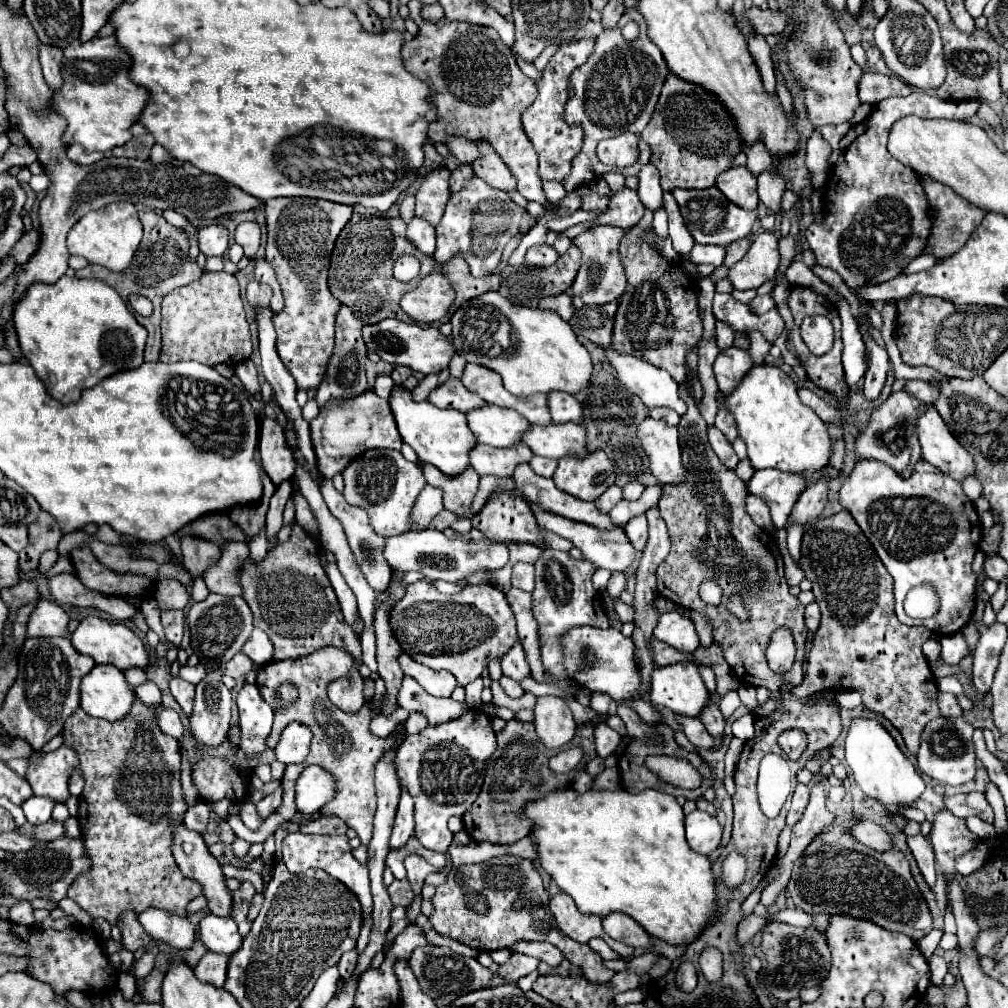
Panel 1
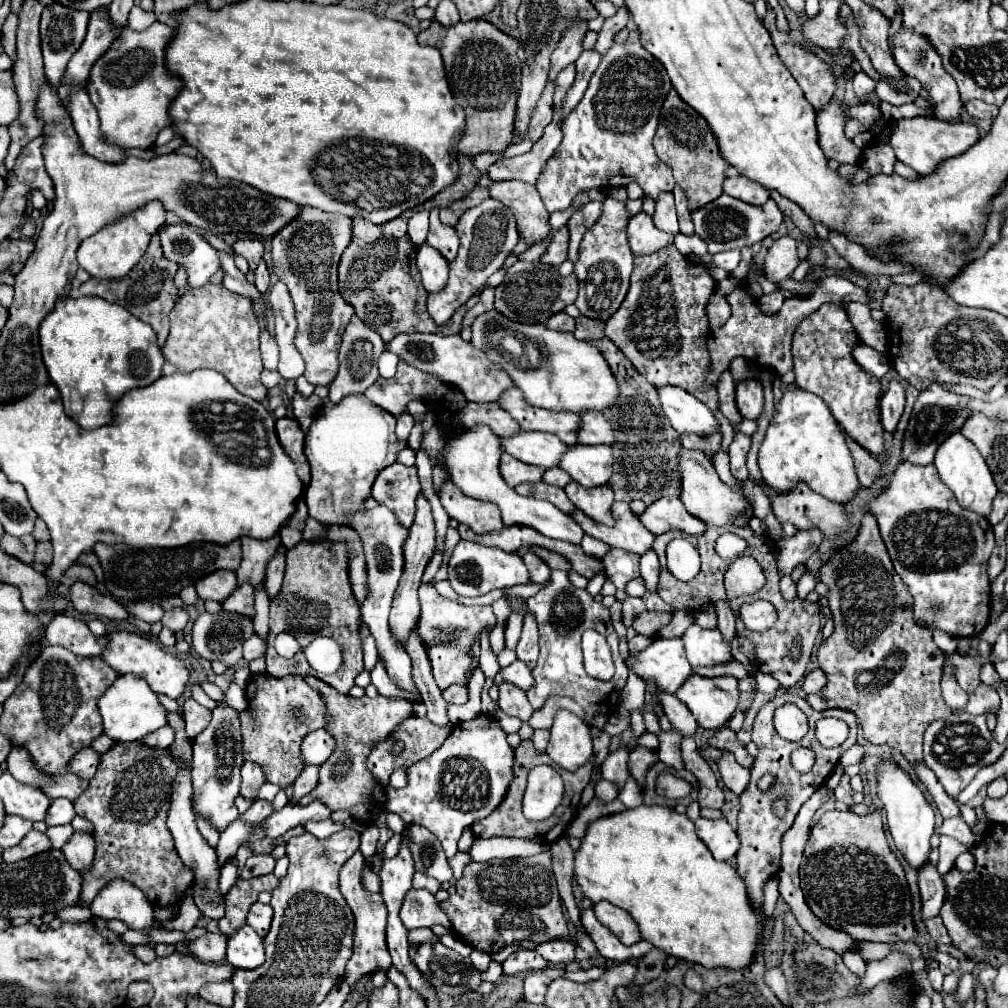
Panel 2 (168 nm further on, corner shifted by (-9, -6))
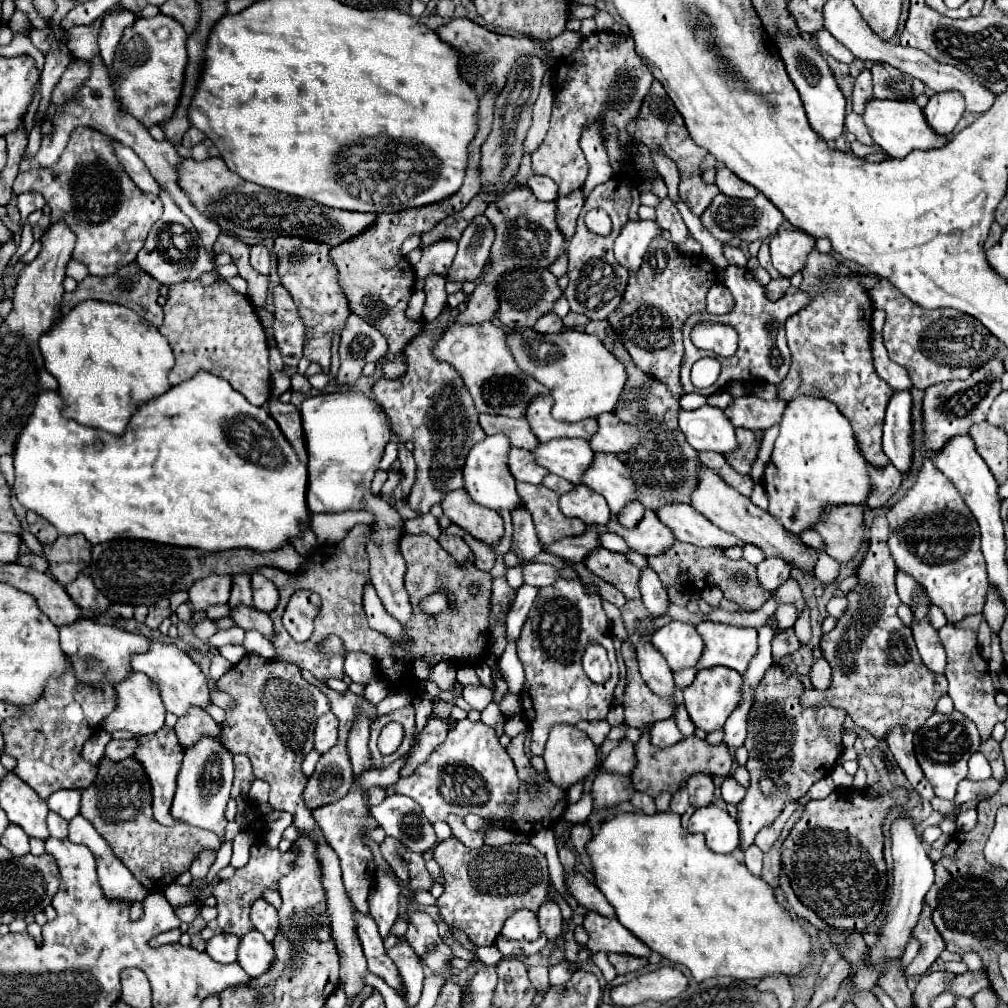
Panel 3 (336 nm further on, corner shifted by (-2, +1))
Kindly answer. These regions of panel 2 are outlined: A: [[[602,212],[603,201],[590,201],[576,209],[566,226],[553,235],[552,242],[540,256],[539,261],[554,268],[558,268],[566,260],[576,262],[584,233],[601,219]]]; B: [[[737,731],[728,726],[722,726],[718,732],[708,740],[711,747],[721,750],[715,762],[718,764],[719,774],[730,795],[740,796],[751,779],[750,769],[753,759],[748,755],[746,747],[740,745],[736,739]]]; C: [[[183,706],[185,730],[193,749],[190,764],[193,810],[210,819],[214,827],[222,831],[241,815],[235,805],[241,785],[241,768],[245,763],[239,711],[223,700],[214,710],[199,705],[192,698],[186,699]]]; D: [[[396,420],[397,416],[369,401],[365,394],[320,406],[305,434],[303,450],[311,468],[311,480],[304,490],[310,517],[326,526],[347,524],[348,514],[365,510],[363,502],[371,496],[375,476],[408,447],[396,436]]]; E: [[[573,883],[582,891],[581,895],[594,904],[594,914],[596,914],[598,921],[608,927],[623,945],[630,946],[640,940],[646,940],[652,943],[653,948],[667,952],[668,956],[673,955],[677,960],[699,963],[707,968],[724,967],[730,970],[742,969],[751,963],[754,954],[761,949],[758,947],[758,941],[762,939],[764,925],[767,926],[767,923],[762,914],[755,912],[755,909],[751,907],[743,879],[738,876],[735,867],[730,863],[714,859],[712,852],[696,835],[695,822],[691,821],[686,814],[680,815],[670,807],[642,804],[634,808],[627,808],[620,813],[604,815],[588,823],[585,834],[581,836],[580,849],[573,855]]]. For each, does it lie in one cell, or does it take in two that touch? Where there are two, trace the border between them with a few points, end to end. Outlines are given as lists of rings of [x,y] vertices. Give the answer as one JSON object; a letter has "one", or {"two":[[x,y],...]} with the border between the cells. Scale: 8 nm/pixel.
{"A":{"two":[[566,226],[568,234],[567,259]]},"B":{"two":[[721,750],[723,748],[729,750],[742,766],[749,769]]},"C":{"two":[[212,710],[209,723],[191,739]]},"D":"one","E":{"two":[[594,904],[605,900],[620,906],[633,918],[642,939]]}}

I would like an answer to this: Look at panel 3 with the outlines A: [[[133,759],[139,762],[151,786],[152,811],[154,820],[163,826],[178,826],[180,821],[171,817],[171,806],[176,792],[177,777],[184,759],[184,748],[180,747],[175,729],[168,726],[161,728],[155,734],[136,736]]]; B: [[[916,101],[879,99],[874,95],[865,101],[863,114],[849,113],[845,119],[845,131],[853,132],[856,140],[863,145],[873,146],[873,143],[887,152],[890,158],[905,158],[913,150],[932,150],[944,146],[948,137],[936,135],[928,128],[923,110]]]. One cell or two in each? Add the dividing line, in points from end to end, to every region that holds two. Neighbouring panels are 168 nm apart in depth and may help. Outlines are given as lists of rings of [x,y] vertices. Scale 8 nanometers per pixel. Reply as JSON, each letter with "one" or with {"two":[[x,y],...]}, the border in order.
{"A":"one","B":{"two":[[862,115],[862,122],[873,142]]}}

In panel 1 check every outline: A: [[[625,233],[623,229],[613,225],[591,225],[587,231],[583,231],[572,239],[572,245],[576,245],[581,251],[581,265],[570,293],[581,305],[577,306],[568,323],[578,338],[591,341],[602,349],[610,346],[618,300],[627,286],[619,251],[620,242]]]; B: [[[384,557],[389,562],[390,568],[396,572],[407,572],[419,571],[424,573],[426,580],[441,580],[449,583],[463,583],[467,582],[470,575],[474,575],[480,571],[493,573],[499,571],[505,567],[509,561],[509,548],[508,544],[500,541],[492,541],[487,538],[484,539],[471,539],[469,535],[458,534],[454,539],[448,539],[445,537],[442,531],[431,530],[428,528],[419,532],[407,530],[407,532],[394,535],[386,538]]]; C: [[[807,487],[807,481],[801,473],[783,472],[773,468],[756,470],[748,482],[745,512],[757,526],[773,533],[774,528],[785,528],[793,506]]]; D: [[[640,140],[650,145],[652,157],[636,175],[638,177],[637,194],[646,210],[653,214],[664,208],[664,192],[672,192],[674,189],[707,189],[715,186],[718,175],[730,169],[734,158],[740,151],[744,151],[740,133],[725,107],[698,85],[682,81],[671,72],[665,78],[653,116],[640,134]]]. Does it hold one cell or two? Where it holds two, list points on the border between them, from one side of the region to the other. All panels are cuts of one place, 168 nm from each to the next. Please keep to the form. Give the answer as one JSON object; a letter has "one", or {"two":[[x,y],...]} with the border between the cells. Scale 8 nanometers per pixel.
{"A":{"two":[[617,300],[600,305],[581,304]]},"B":"one","C":{"two":[[748,492],[758,496],[767,505],[774,527]]},"D":{"two":[[650,161],[657,170],[659,183],[664,191]]}}

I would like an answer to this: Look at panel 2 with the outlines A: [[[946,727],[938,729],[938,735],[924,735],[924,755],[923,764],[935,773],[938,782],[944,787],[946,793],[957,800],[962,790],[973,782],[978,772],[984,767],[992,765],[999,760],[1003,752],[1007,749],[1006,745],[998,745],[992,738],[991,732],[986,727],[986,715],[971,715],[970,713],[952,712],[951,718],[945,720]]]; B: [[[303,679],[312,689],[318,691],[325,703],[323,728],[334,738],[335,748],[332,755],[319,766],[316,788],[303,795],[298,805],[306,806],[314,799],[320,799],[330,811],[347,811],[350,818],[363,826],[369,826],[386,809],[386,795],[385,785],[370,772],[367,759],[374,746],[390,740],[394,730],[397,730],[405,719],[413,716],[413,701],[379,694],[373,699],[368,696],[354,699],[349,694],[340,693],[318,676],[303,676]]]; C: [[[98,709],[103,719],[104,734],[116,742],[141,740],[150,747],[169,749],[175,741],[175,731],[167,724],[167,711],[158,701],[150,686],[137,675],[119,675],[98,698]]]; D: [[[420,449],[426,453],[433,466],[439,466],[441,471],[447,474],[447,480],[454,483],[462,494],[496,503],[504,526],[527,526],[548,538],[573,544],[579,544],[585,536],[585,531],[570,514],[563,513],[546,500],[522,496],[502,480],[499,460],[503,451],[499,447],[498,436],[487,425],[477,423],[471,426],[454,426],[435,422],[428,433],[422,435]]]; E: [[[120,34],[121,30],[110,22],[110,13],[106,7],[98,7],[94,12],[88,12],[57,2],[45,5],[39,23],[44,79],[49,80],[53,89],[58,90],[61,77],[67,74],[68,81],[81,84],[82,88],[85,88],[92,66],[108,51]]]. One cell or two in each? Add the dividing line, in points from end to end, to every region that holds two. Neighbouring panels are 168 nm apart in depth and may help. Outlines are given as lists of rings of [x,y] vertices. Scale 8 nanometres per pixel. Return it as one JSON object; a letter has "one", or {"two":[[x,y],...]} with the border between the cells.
{"A":"one","B":"one","C":{"two":[[167,724],[149,732],[141,740]]},"D":"one","E":{"two":[[90,12],[85,35],[81,45],[69,59],[65,69],[66,73]]}}

